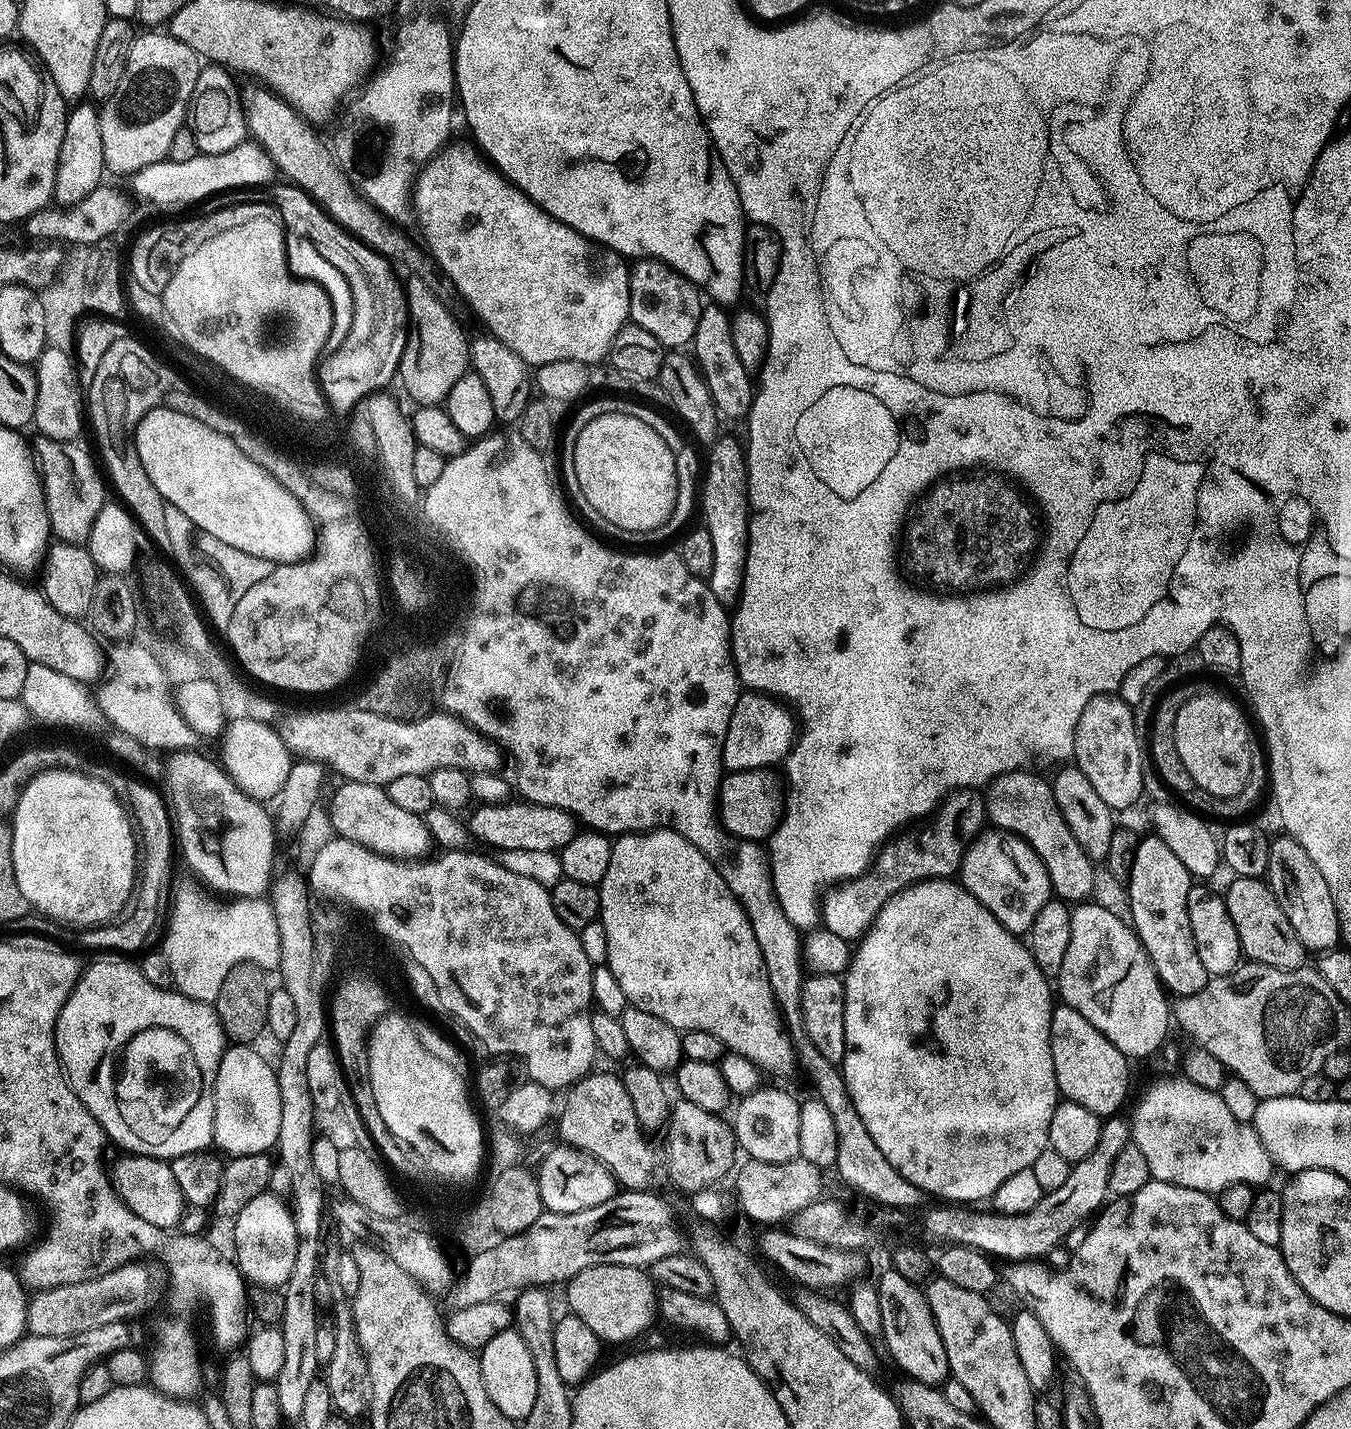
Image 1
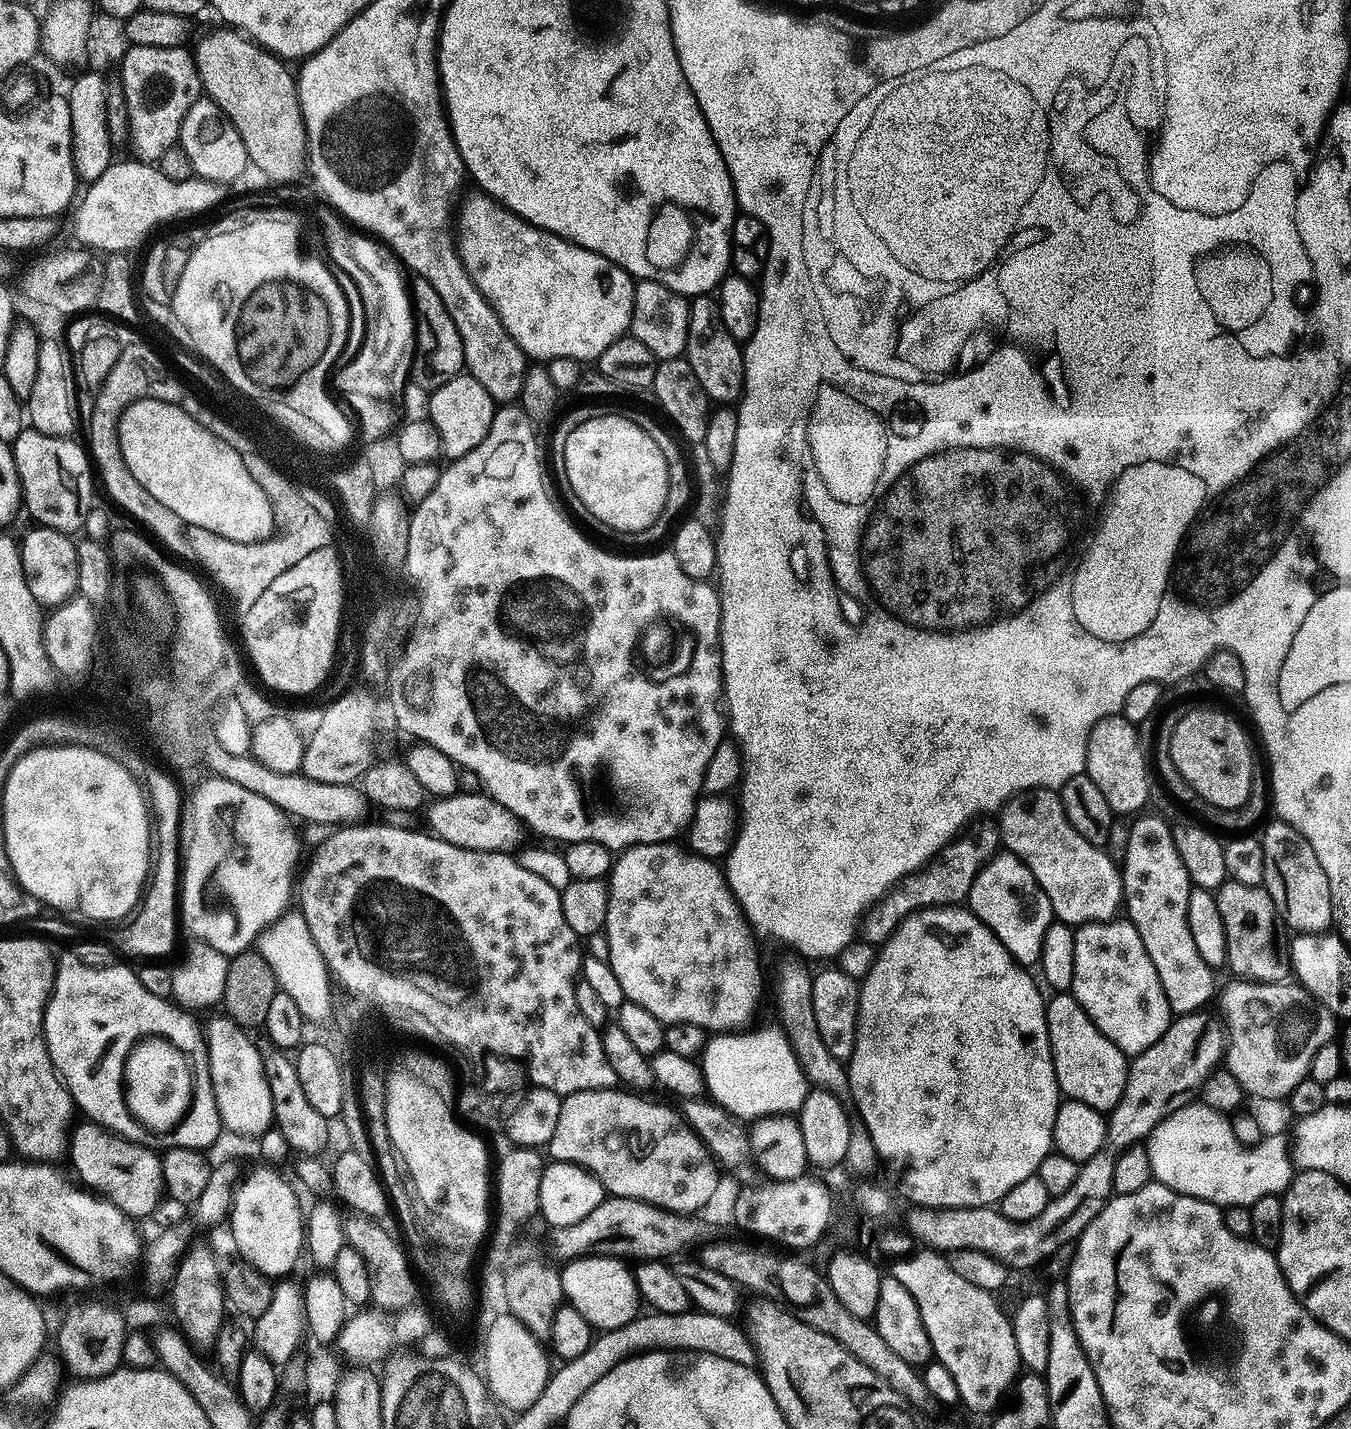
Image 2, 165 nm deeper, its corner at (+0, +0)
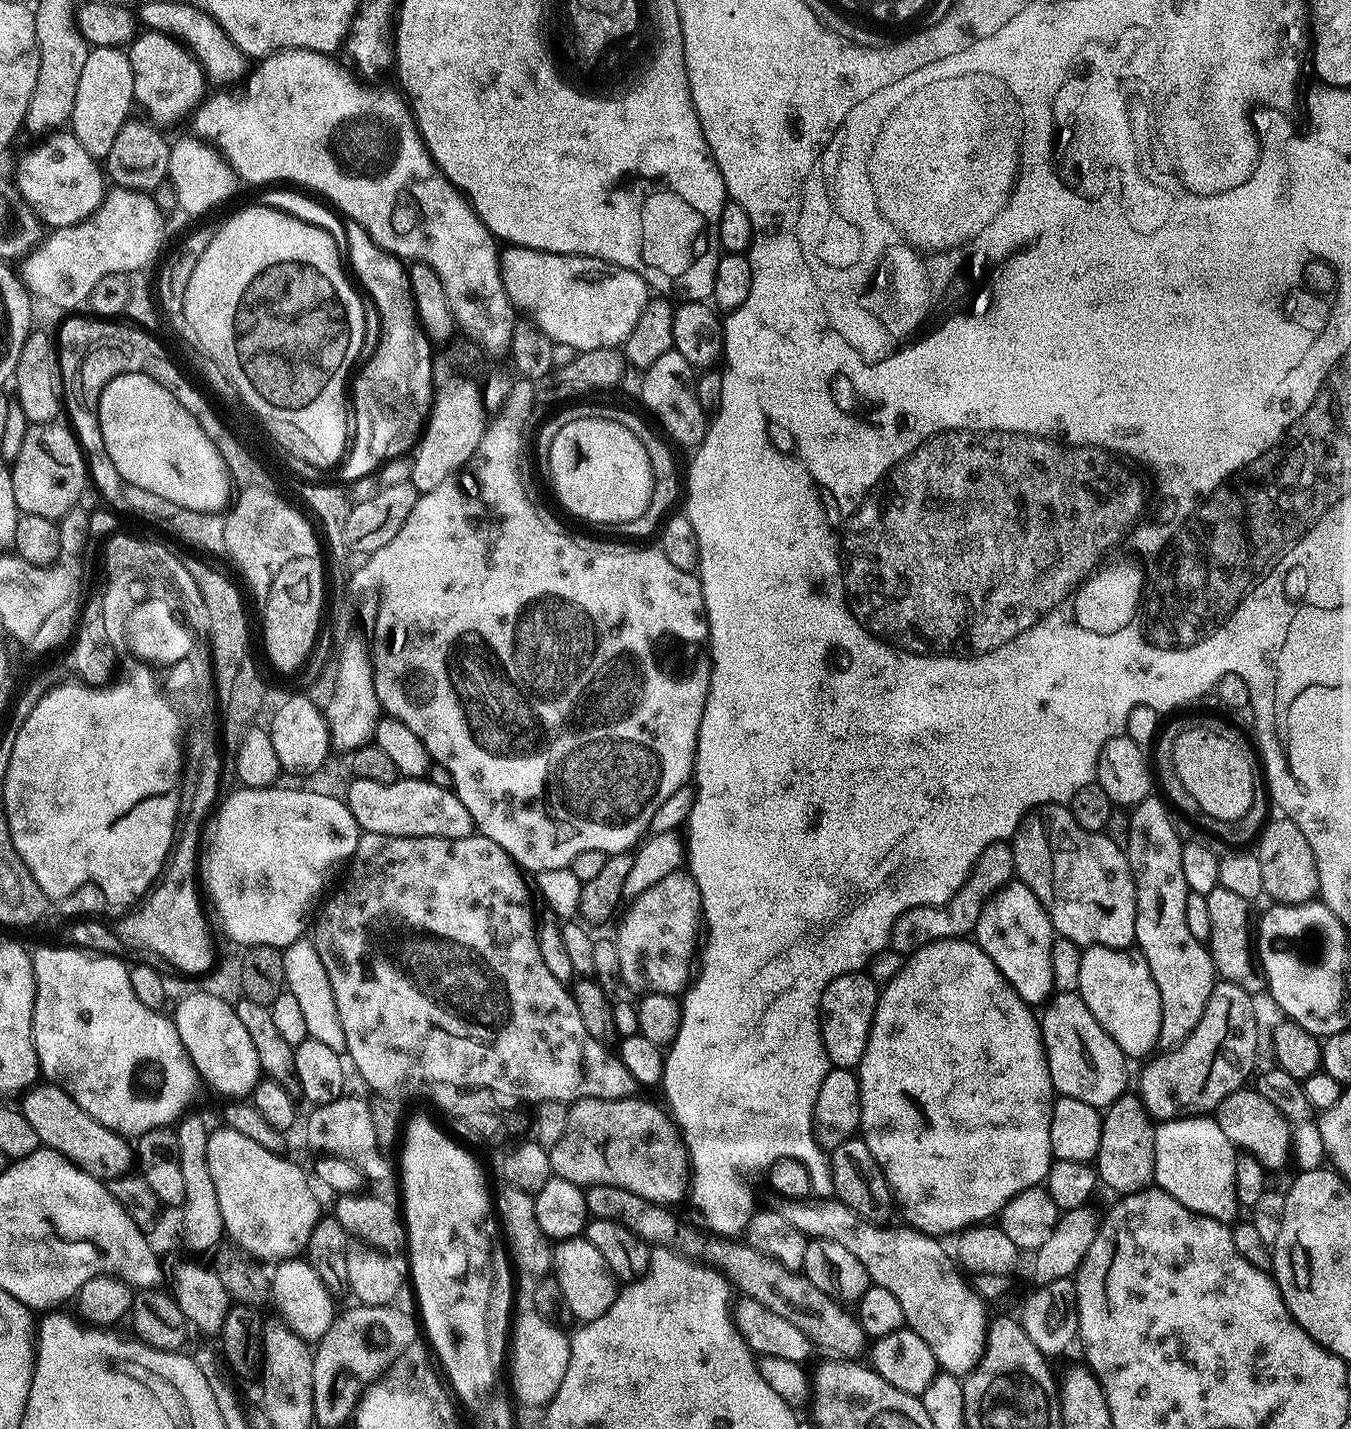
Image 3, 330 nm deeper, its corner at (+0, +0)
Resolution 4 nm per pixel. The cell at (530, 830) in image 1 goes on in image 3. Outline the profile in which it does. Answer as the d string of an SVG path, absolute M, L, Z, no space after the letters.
M398 778L393 784L353 779L346 803L358 826L366 832L387 836L437 836L438 838L466 838L473 835L470 810L462 806L451 788L434 786L428 779Z

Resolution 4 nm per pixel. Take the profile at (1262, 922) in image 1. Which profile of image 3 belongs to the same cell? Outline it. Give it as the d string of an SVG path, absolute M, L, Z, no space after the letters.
M1217 887L1206 895L1206 907L1210 913L1210 938L1206 941L1206 947L1212 954L1217 977L1230 981L1234 986L1242 986L1242 990L1250 994L1263 993L1266 981L1260 966L1258 928L1254 916L1252 920L1253 901Z

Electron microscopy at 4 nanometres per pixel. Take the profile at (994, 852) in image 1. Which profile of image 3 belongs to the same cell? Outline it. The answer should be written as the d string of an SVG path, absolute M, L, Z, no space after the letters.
M1009 882L999 888L984 904L982 914L978 914L974 939L979 948L990 954L994 966L998 966L1006 982L1014 986L1027 1004L1043 1005L1053 995L1054 966L1050 966L1050 950L1054 933L1034 890L1019 882Z

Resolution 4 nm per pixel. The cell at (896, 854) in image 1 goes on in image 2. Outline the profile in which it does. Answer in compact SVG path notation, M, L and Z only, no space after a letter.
M995 823L979 824L953 840L935 862L905 877L887 896L883 896L878 903L873 904L862 922L863 939L879 946L890 939L900 924L916 912L921 912L925 908L963 905L970 894L970 886L974 886L976 875L1002 848L999 827Z

